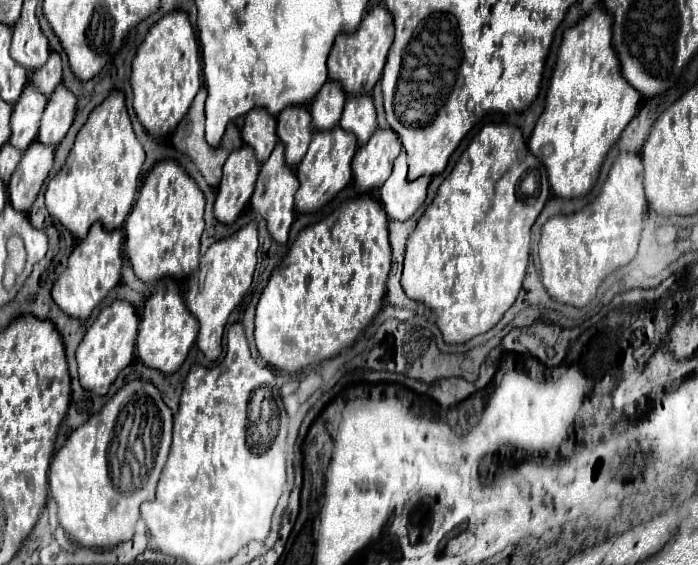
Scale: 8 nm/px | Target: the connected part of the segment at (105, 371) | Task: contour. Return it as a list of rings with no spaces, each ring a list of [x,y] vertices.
[[[116,300],[108,308],[104,308],[94,324],[84,334],[78,350],[76,350],[76,362],[78,362],[78,376],[82,388],[104,396],[110,388],[110,384],[116,380],[118,372],[126,368],[134,358],[134,346],[136,346],[136,334],[138,334],[138,314],[126,300]]]

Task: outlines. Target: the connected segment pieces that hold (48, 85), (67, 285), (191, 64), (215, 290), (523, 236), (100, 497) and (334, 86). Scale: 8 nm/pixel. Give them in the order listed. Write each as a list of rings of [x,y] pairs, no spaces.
[[[52,52],[48,62],[34,72],[34,82],[46,96],[50,96],[52,90],[62,82],[62,58],[58,52]]]
[[[96,222],[88,236],[80,240],[70,258],[66,270],[60,274],[60,278],[54,282],[52,288],[52,298],[54,302],[72,318],[86,320],[92,310],[100,304],[100,300],[120,282],[122,274],[122,244],[124,244],[124,234],[122,230],[106,230],[104,224]]]
[[[170,12],[158,20],[138,46],[130,76],[134,110],[152,136],[168,136],[188,112],[194,96],[202,88],[202,60],[196,32],[186,12]]]
[[[252,220],[244,228],[240,228],[236,234],[214,242],[204,260],[206,264],[206,276],[202,282],[202,288],[198,284],[192,284],[192,288],[186,292],[186,306],[200,322],[198,332],[198,348],[204,352],[208,360],[216,360],[222,352],[222,334],[224,326],[228,322],[230,312],[240,304],[242,296],[248,292],[256,268],[256,252],[258,252],[258,222]]]
[[[506,123],[483,126],[456,162],[454,170],[444,178],[438,188],[438,196],[432,206],[426,208],[408,238],[402,272],[404,292],[412,300],[428,304],[438,314],[436,324],[448,344],[460,344],[488,332],[514,304],[522,288],[530,254],[530,228],[550,196],[546,170],[538,162],[534,166],[532,164],[534,162],[518,126]]]
[[[130,380],[124,384],[108,402],[106,406],[94,414],[84,426],[74,430],[64,446],[56,450],[52,462],[50,462],[50,494],[58,502],[58,518],[62,528],[74,542],[86,548],[110,548],[122,542],[128,542],[134,534],[134,524],[140,518],[140,506],[154,498],[156,486],[162,474],[164,466],[156,466],[154,476],[148,476],[144,486],[132,494],[124,494],[116,490],[112,484],[112,478],[108,474],[108,442],[112,440],[112,430],[116,424],[116,416],[120,414],[122,404],[126,398],[144,392],[144,398],[150,396],[150,392],[156,392],[156,386],[148,380]]]
[[[328,80],[316,94],[314,104],[310,106],[314,128],[330,130],[332,126],[338,126],[344,102],[346,102],[346,92],[342,90],[342,86],[334,80]]]

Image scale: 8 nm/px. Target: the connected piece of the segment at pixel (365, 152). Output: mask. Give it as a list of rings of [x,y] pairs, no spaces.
[[[378,128],[372,138],[356,150],[356,158],[352,160],[352,174],[354,184],[360,192],[370,192],[374,188],[380,188],[388,174],[392,172],[394,158],[402,152],[402,142],[398,134],[388,128]]]

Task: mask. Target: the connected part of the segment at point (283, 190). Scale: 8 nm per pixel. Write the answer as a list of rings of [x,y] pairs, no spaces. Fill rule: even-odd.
[[[278,142],[270,158],[260,168],[260,182],[256,182],[256,194],[252,194],[250,204],[254,212],[258,212],[268,222],[268,230],[272,238],[280,244],[286,244],[288,240],[288,230],[294,220],[294,194],[298,188],[300,188],[300,182],[296,178],[296,172],[288,168],[288,164],[284,162],[284,144]]]

